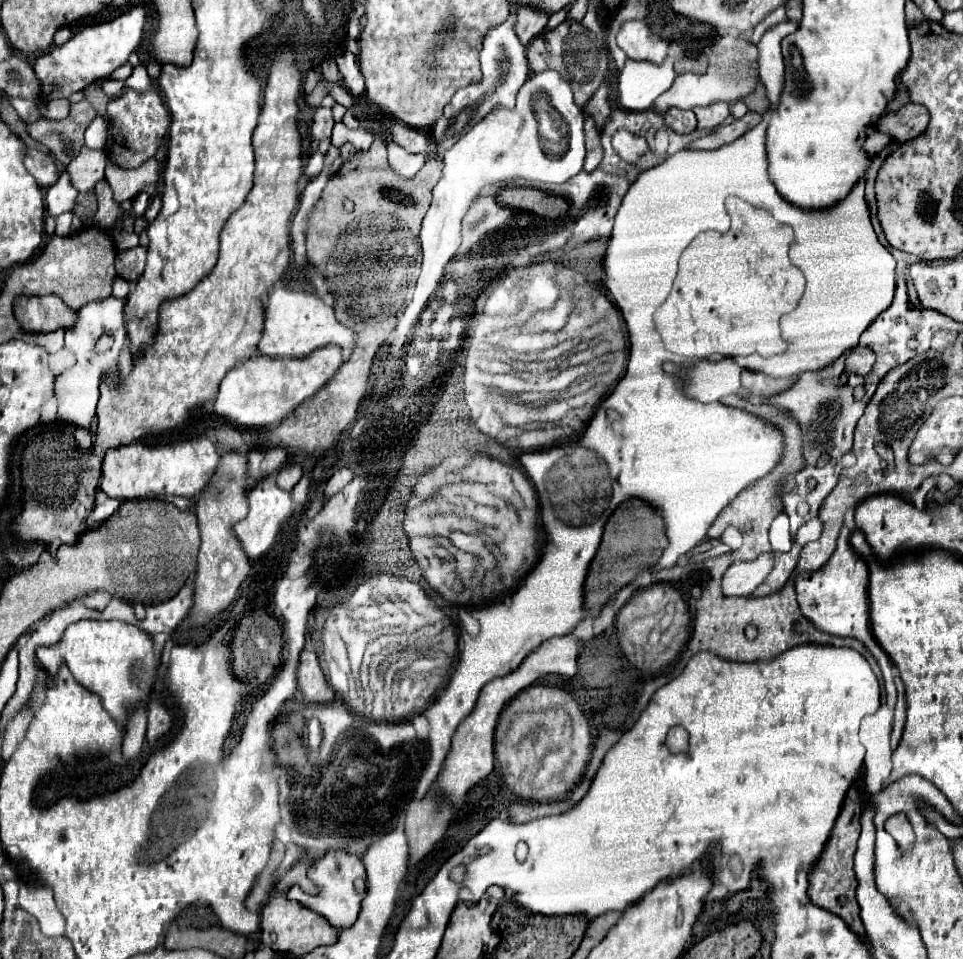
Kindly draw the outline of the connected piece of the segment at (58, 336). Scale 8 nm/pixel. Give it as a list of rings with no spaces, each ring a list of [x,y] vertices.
[[[56,330],[56,332],[48,332],[48,334],[24,334],[24,338],[26,338],[26,342],[42,346],[48,352],[56,352],[62,348],[64,330]]]

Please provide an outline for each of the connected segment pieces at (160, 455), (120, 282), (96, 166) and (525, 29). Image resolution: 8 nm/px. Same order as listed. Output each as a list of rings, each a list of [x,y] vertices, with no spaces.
[[[204,436],[158,448],[148,448],[142,444],[114,448],[104,458],[100,488],[110,498],[122,498],[122,500],[140,500],[148,498],[150,494],[194,498],[210,484],[218,460],[220,454],[216,452],[216,446]]]
[[[116,276],[116,278],[114,278],[114,290],[112,290],[112,294],[114,294],[116,298],[126,298],[126,296],[130,294],[130,288],[132,288],[132,282]]]
[[[84,146],[80,154],[68,164],[66,172],[70,174],[72,186],[78,192],[84,192],[88,188],[94,188],[94,184],[104,178],[104,166],[106,166],[106,152],[90,150]]]
[[[522,4],[518,8],[518,24],[516,24],[516,32],[522,44],[528,44],[534,36],[544,32],[548,18],[550,14],[546,14],[544,10],[534,8],[532,4]]]

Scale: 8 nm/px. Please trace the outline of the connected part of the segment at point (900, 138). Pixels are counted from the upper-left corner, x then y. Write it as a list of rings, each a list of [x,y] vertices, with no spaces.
[[[906,104],[902,106],[900,110],[896,112],[888,112],[884,114],[876,128],[880,132],[886,132],[890,134],[892,142],[906,142],[906,140],[912,140],[914,136],[918,136],[920,132],[924,132],[926,124],[928,124],[928,118],[930,114],[926,112],[926,108],[918,106],[918,104]]]

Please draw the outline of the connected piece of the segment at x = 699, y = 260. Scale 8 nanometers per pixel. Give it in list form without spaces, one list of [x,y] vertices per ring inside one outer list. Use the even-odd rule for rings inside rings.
[[[728,198],[732,204],[732,226],[728,232],[702,232],[680,256],[680,270],[666,302],[654,314],[656,330],[664,346],[680,356],[708,358],[710,354],[722,356],[776,356],[782,354],[786,340],[780,334],[778,320],[782,314],[792,312],[804,292],[804,276],[790,262],[788,246],[792,242],[792,228],[774,220],[762,208],[756,208],[740,198]]]

